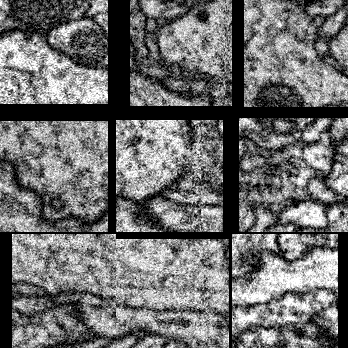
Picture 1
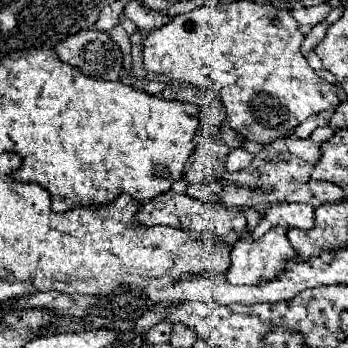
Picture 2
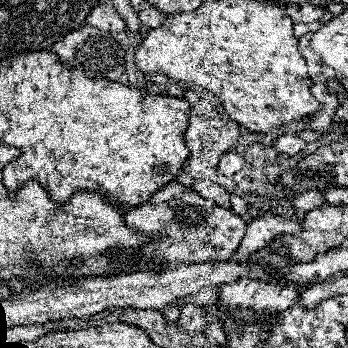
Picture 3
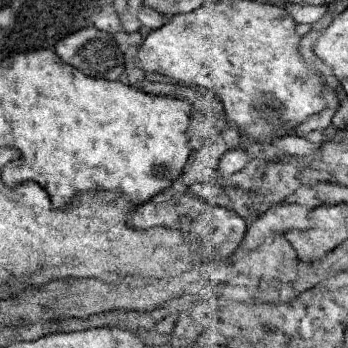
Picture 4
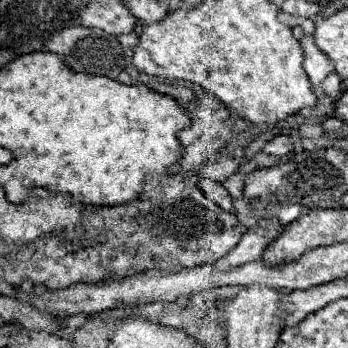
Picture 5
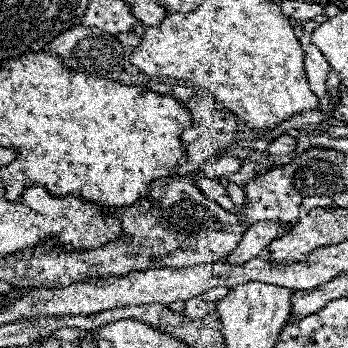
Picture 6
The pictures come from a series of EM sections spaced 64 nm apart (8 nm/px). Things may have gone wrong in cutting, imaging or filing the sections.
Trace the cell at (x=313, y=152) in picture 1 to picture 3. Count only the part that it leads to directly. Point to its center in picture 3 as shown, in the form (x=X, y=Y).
(x=288, y=144)

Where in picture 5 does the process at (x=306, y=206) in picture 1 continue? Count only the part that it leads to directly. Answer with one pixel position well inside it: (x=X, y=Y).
(x=251, y=248)

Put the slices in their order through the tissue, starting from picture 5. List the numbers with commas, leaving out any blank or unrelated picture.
5, 6, 3, 4, 2, 1

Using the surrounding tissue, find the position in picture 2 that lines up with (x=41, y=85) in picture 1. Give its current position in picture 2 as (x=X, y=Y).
(x=50, y=98)

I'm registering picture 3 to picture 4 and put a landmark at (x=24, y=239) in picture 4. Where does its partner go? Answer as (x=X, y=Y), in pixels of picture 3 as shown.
(x=24, y=239)

